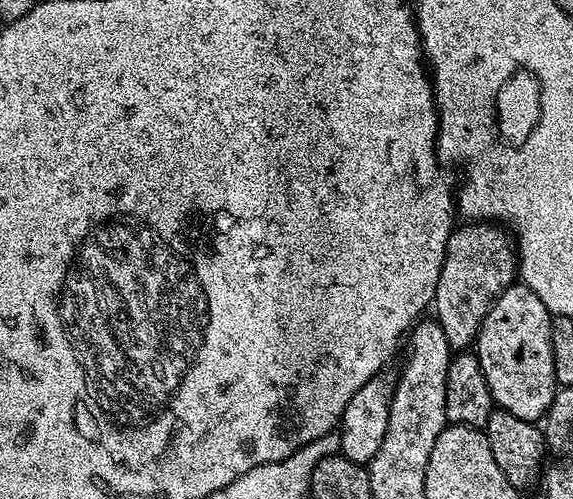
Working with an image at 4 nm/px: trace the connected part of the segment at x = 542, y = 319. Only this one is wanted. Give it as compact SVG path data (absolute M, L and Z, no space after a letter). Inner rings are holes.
M516 284L491 305L475 337L473 353L489 384L492 403L498 409L513 412L513 416L521 416L521 420L538 423L546 415L557 389L553 348L549 344L552 317L537 292Z

